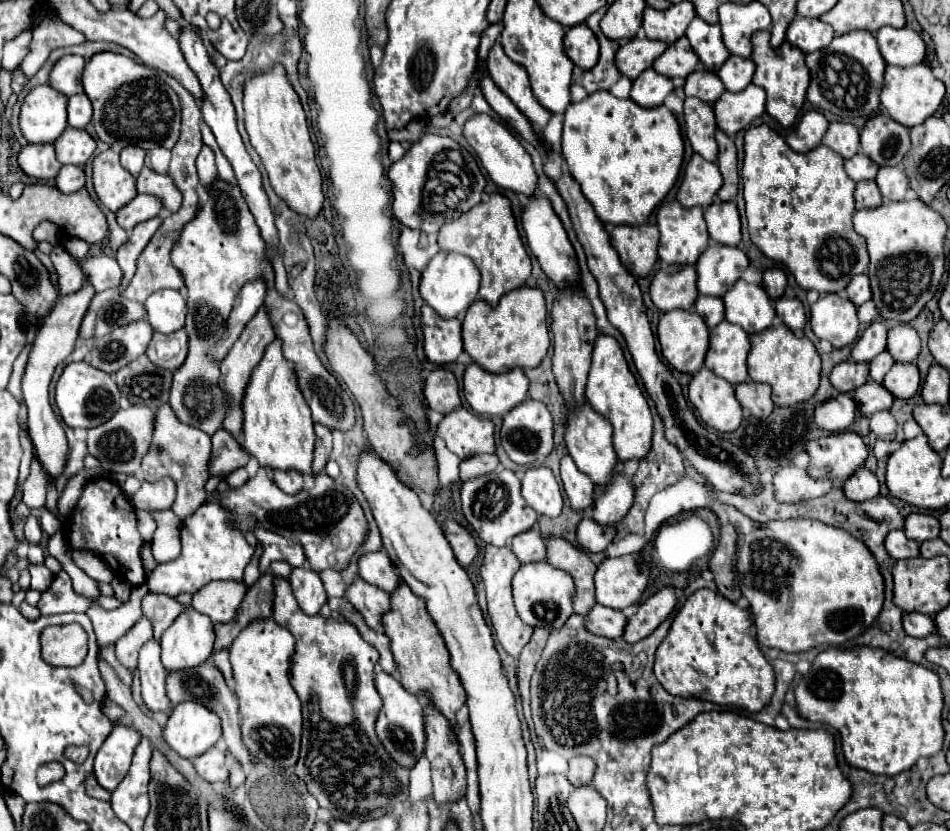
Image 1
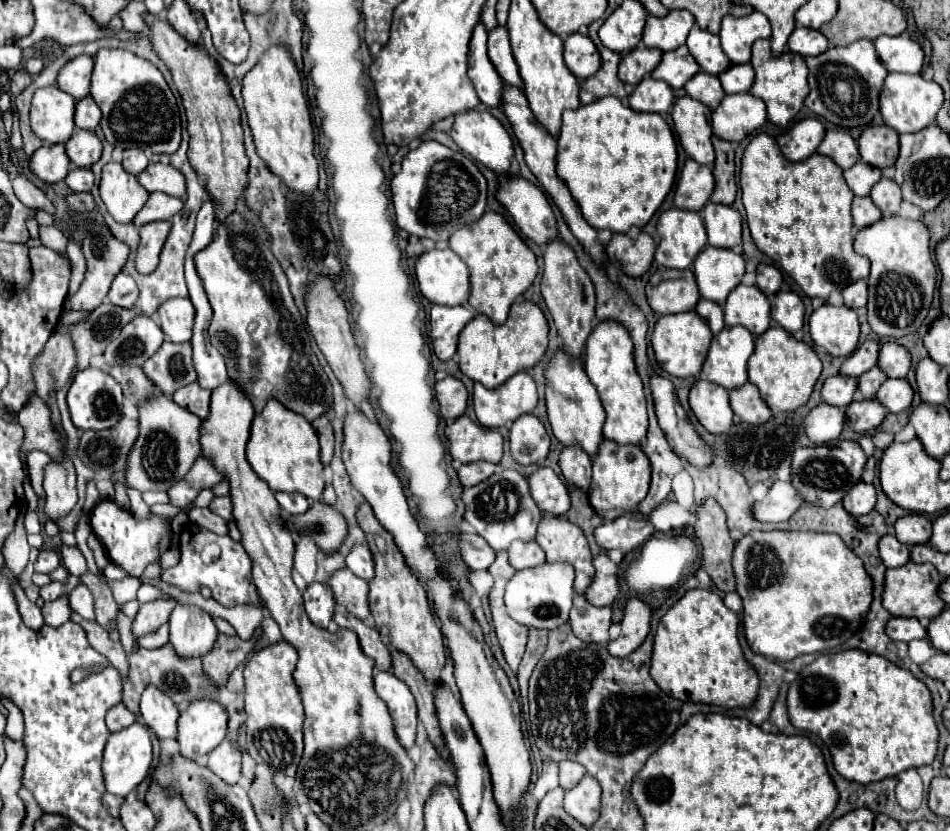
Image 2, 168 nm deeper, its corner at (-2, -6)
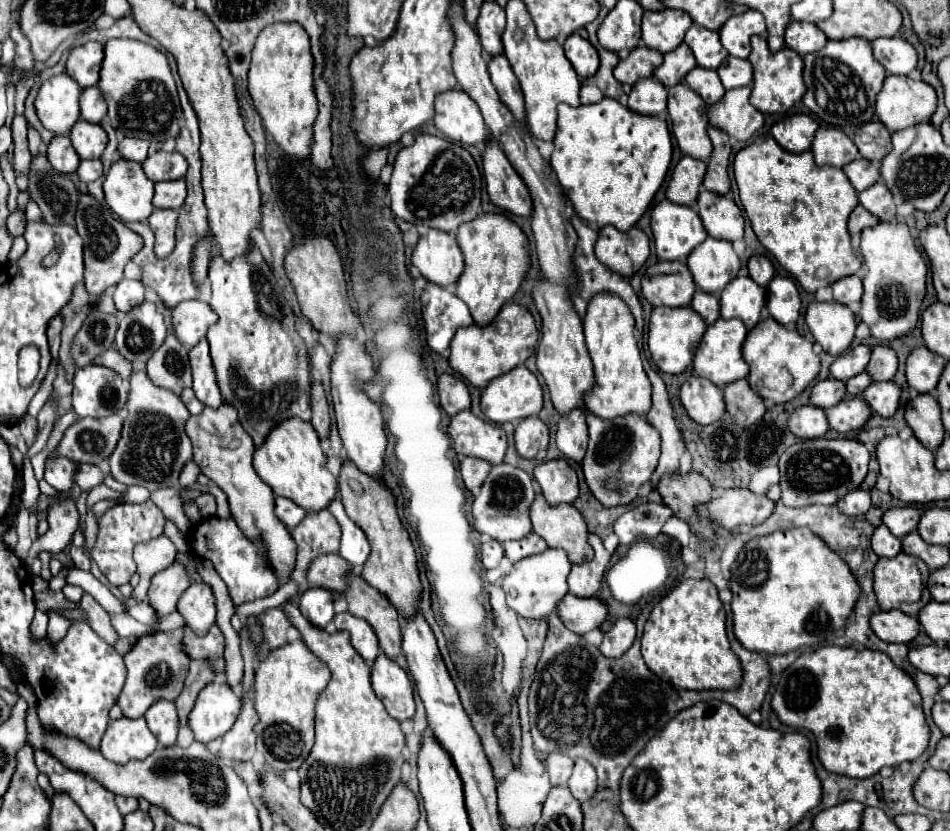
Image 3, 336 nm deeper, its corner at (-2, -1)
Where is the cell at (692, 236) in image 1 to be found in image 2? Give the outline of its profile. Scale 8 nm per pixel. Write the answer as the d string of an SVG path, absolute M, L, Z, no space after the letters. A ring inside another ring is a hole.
M668 209L658 219L660 243L656 249L656 263L672 269L686 269L696 255L708 245L706 227L698 213Z

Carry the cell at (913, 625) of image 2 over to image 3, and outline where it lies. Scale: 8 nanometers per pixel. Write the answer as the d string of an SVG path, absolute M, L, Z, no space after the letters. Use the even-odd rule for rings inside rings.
M878 610L870 618L870 626L878 638L884 642L912 642L920 630L920 622L916 616L904 614L900 610Z

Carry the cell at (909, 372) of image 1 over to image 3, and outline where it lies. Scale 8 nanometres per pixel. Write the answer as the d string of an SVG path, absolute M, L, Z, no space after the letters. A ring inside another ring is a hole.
M888 380L888 382L872 382L872 386L868 386L868 390L864 392L870 408L888 418L896 412L898 404L900 404L900 396L902 396L902 388L894 382L894 380Z

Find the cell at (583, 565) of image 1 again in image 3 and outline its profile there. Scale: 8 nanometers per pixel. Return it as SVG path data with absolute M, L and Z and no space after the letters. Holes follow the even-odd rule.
M538 494L530 506L530 520L532 530L542 536L550 548L566 550L572 564L582 564L592 558L584 518L572 504L550 506L544 496Z

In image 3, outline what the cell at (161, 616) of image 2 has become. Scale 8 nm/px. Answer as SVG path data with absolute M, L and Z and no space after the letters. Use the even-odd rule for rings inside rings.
M174 562L170 568L162 570L152 578L150 590L148 590L148 602L152 602L156 614L168 616L176 610L176 602L180 594L190 586L190 580L184 572L184 566Z

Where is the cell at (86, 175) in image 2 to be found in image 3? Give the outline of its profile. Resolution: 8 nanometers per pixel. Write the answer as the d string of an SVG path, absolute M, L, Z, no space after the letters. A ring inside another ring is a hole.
M80 160L80 166L76 170L80 182L94 182L102 176L102 162L100 160Z

